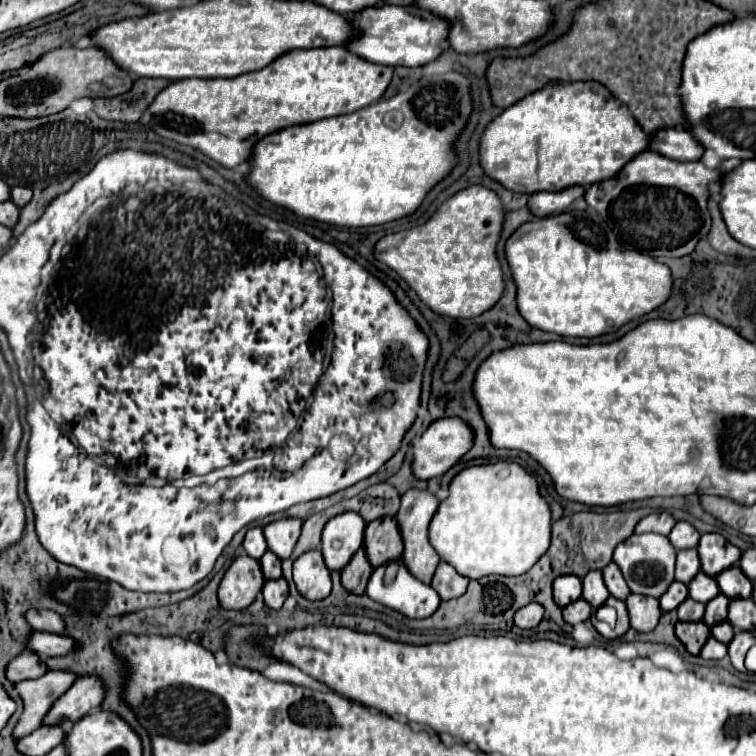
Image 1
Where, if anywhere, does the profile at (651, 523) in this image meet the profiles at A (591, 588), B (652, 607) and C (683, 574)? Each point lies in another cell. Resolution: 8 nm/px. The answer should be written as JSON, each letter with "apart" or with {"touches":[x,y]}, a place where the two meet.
{"A":"apart","B":"apart","C":"apart"}

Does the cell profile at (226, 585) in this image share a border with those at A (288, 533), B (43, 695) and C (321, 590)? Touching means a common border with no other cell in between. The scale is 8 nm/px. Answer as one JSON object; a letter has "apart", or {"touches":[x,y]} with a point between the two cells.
{"A":"apart","B":"apart","C":"apart"}

